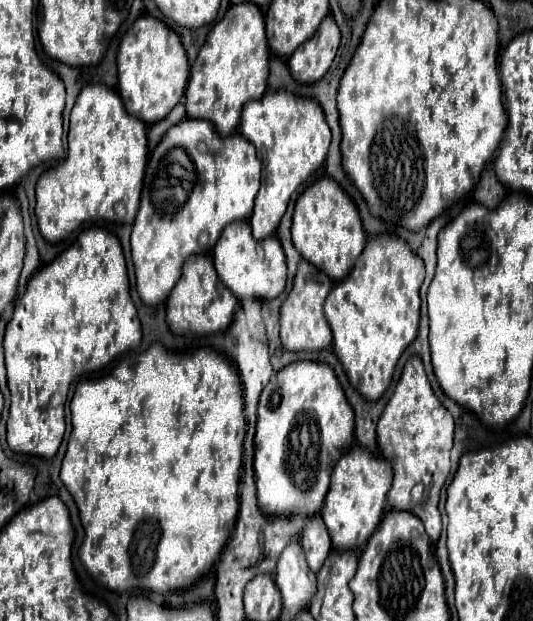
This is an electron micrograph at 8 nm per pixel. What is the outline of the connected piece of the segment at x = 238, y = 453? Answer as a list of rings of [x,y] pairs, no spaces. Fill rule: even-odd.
[[[152,344],[146,352],[137,356],[138,360],[123,359],[108,377],[84,378],[76,384],[74,398],[70,402],[72,434],[62,460],[60,478],[80,510],[80,520],[84,526],[80,560],[89,574],[114,592],[148,590],[164,594],[170,590],[184,590],[202,580],[216,564],[234,530],[240,500],[238,484],[242,468],[242,440],[246,434],[246,418],[242,408],[242,386],[238,384],[238,372],[230,364],[230,360],[226,360],[212,348],[199,348],[187,354],[174,354],[168,352],[162,344]]]

